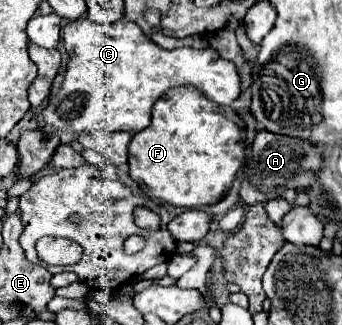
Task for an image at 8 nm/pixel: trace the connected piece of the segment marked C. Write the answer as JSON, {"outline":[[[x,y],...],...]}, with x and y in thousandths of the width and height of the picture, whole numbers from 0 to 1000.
{"outline":[[[254,55],[184,86],[184,135],[202,154],[190,240],[161,295],[126,332],[132,382],[196,406],[383,406],[401,412],[442,375],[442,326],[488,277],[558,258],[635,320],[675,320],[705,289],[687,197],[652,185],[623,148],[553,145],[477,154],[447,135],[395,68],[289,80]]]}

